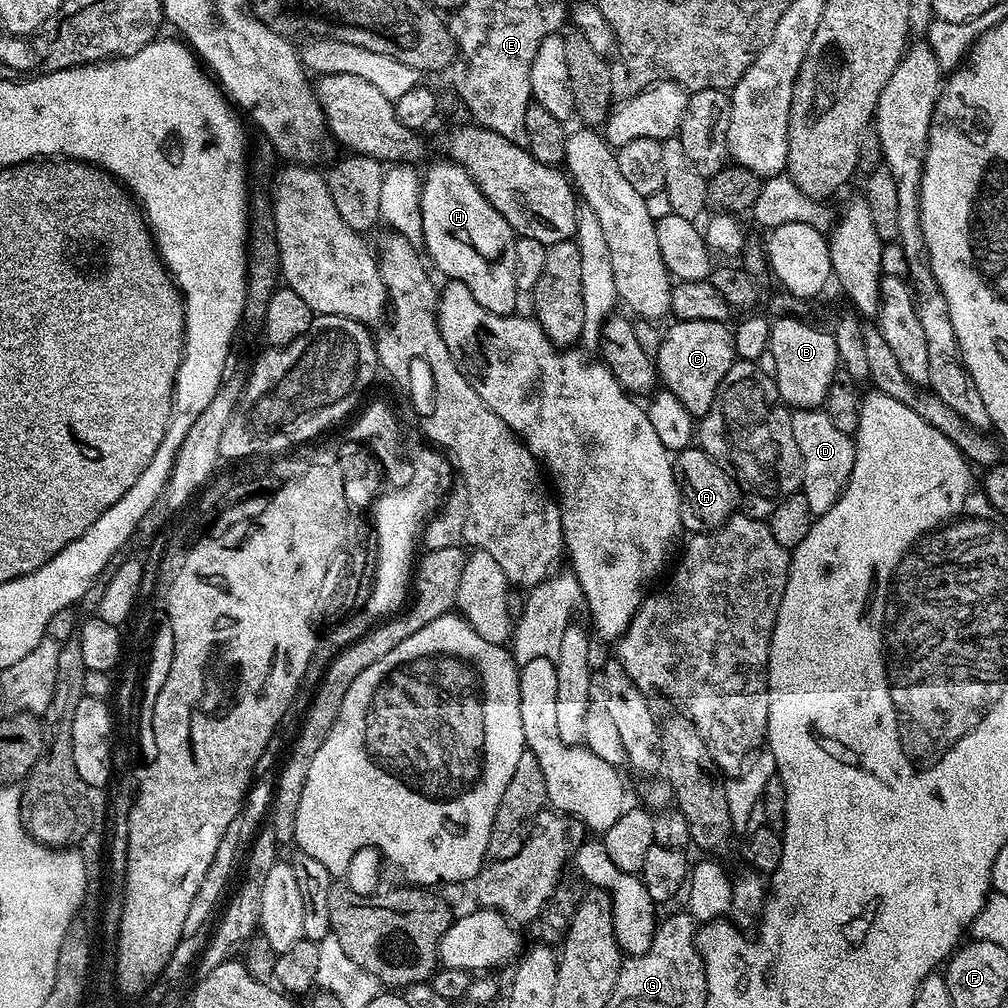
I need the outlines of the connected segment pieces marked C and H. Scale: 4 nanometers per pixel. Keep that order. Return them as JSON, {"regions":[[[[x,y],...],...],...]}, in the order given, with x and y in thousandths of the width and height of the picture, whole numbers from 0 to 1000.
{"regions":[[[[671,317],[664,323],[663,330],[660,328],[656,332],[655,337],[656,342],[653,343],[653,351],[650,355],[651,372],[654,380],[662,388],[667,389],[670,395],[673,395],[673,398],[688,415],[698,414],[708,399],[708,391],[712,387],[712,383],[720,375],[720,367],[724,367],[724,363],[729,361],[732,356],[726,338],[726,325],[721,320],[713,321],[712,319],[700,319],[699,317],[693,317],[692,319]]],[[[429,163],[419,175],[417,202],[419,246],[429,253],[428,265],[444,278],[458,280],[470,292],[470,300],[495,313],[513,309],[510,280],[510,244],[513,233],[502,216],[486,204],[478,188],[457,163]]]]}

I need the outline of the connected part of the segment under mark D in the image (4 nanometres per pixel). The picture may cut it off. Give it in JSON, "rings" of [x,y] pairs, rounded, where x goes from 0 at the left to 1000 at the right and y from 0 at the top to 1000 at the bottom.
{"rings":[[[791,405],[786,409],[788,438],[796,450],[798,478],[796,487],[800,498],[804,498],[807,513],[815,511],[837,489],[843,470],[847,466],[849,438],[842,430],[831,427],[827,419],[813,405]]]}

